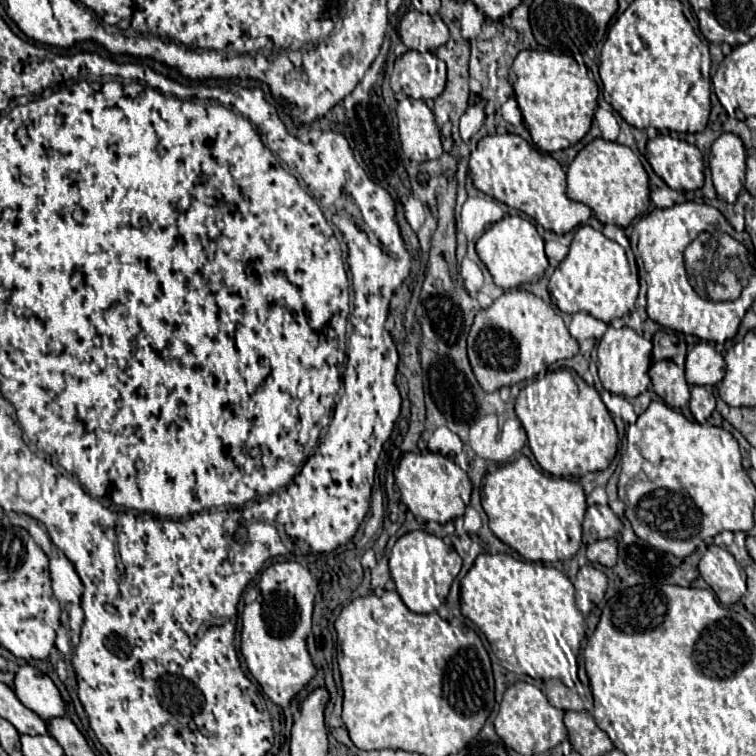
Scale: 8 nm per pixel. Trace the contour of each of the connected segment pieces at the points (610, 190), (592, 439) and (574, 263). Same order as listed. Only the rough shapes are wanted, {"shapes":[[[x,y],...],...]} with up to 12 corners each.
{"shapes":[[[593,139],[567,169],[567,197],[629,227],[651,203],[629,147]],[[569,369],[525,385],[517,413],[555,477],[603,471],[618,432]],[[581,225],[549,280],[563,313],[611,323],[638,276],[623,247]]]}

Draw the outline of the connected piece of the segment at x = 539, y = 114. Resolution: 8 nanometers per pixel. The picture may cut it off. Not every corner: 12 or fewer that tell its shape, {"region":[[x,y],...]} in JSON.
{"region":[[526,49],[515,99],[541,151],[583,139],[599,96],[583,55]]}

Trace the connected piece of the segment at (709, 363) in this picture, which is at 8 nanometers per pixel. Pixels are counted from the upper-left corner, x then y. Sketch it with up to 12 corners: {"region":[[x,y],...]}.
{"region":[[707,343],[687,355],[689,385],[717,385],[725,361]]}

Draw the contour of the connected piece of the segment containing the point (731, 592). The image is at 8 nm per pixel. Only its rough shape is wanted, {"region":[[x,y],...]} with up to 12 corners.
{"region":[[711,545],[699,573],[723,605],[741,602],[745,569]]}

